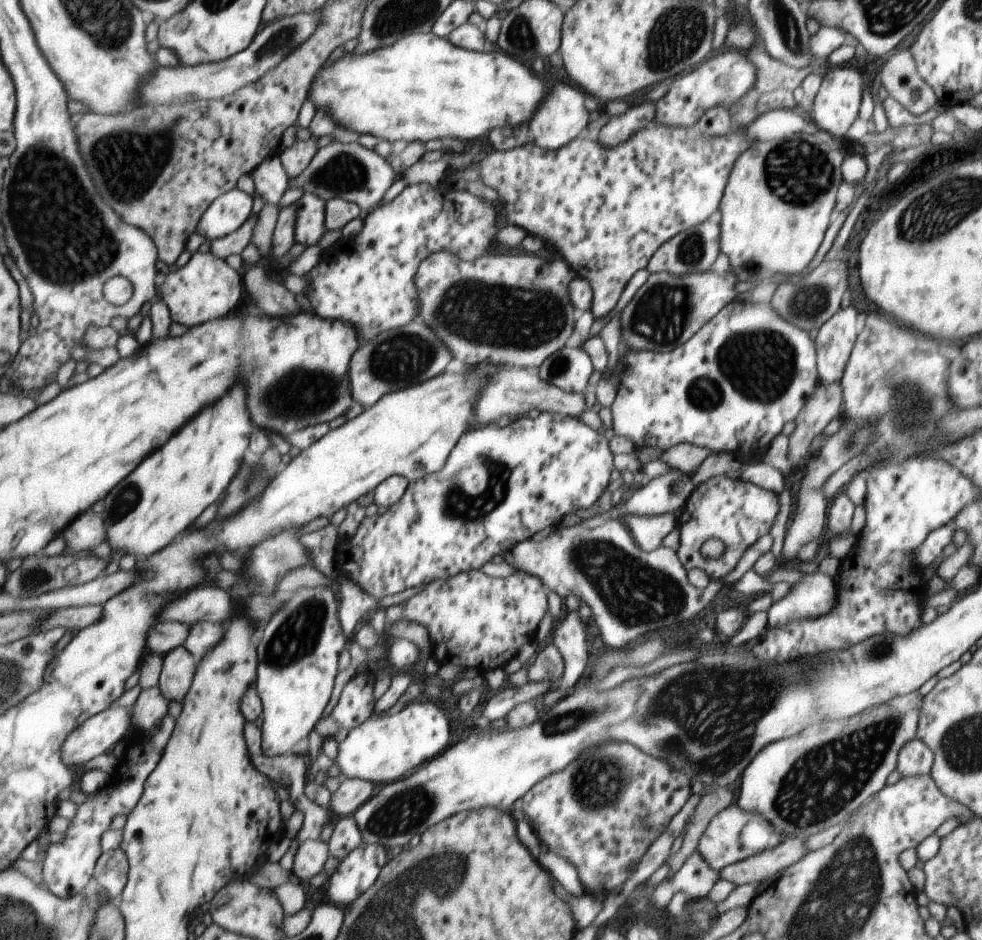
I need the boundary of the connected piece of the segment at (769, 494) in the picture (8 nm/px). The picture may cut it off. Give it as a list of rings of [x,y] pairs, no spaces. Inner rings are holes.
[[[724,474],[696,485],[680,510],[681,515],[677,519],[680,548],[676,551],[676,556],[679,556],[685,569],[704,570],[711,581],[718,581],[734,569],[746,548],[750,548],[758,538],[770,532],[780,510],[780,500],[771,489],[764,490],[759,485],[740,478],[732,479]],[[710,538],[718,538],[726,546],[724,556],[718,560],[708,560],[702,556],[702,546]]]

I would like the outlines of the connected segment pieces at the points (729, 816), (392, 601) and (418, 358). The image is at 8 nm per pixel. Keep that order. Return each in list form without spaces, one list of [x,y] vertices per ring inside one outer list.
[[[734,802],[709,822],[696,850],[712,870],[720,872],[749,856],[776,848],[783,839],[784,835],[780,836],[780,832],[776,832],[776,828],[762,814],[740,810],[738,803]]]
[[[343,575],[338,582],[337,590],[342,593],[340,598],[342,604],[340,618],[343,621],[344,630],[347,632],[348,638],[350,636],[354,638],[354,633],[360,625],[360,620],[367,614],[373,617],[378,610],[401,604],[415,594],[420,593],[423,589],[425,589],[425,585],[385,596],[382,600],[374,600],[364,590],[360,590],[360,586],[356,582],[352,582],[352,580]]]
[[[418,315],[406,327],[382,332],[376,338],[361,343],[348,371],[352,398],[367,409],[388,393],[434,379],[444,371],[451,358],[451,352],[444,341],[440,340],[435,330],[424,324],[424,320]]]

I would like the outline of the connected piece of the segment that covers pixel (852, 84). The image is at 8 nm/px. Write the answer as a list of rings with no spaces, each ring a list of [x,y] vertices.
[[[838,66],[838,68],[829,67],[826,75],[822,76],[822,83],[812,103],[812,109],[809,117],[822,130],[830,132],[836,139],[841,139],[850,128],[850,124],[858,118],[860,110],[860,100],[862,100],[862,76],[848,68],[847,66]]]

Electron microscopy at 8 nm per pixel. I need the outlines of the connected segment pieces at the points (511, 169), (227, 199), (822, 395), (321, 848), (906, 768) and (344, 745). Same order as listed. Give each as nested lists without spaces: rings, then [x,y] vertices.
[[[652,122],[614,148],[606,148],[596,140],[599,130],[587,130],[564,147],[550,152],[534,143],[506,152],[492,152],[479,162],[478,169],[480,180],[498,192],[508,225],[519,226],[542,238],[544,245],[562,254],[578,277],[590,282],[593,290],[590,312],[595,320],[600,320],[612,314],[630,278],[648,267],[652,256],[667,240],[703,224],[720,209],[736,160],[749,147],[754,147],[744,140],[744,129],[731,131],[726,136],[706,136],[700,134],[697,126],[674,128]]]
[[[235,188],[220,196],[208,209],[197,228],[209,241],[220,240],[240,230],[251,219],[254,212],[254,196]]]
[[[816,380],[815,392],[796,418],[795,429],[789,434],[788,460],[790,468],[804,466],[812,438],[820,434],[834,420],[842,416],[843,392],[841,382],[824,384]]]
[[[310,839],[300,844],[292,871],[304,882],[326,870],[332,846],[321,839]]]
[[[916,738],[904,744],[900,748],[899,767],[896,768],[901,776],[920,776],[920,774],[931,774],[935,764],[935,753],[928,748],[924,741]]]
[[[434,702],[406,703],[406,706],[397,714],[372,716],[368,722],[360,724],[360,727],[352,728],[346,740],[339,744],[338,756],[335,759],[335,772],[342,780],[372,780],[374,784],[381,786],[384,782],[391,783],[412,775],[412,772],[418,770],[424,763],[428,763],[446,751],[448,744],[450,744],[450,720]]]

